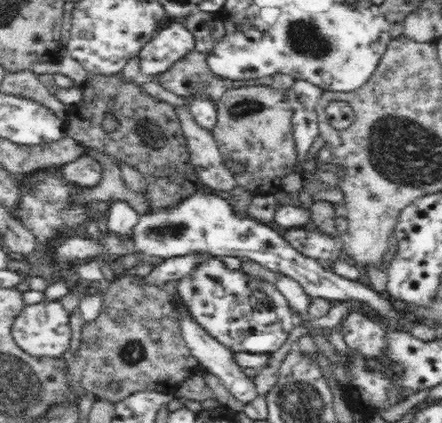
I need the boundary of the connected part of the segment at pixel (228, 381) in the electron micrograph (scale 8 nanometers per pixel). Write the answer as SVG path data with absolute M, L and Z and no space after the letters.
M182 306L179 309L183 315L183 320L181 320L183 338L185 338L187 347L191 349L198 363L207 367L211 374L215 374L220 383L237 400L246 404L257 398L260 394L255 379L245 374L245 367L239 365L235 353L203 333L197 325L193 325Z

